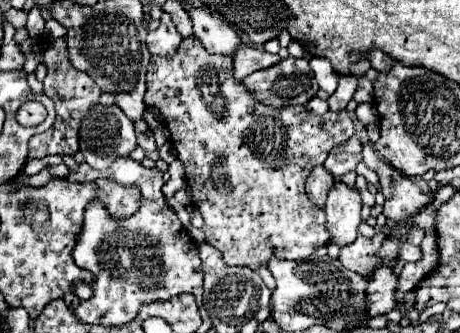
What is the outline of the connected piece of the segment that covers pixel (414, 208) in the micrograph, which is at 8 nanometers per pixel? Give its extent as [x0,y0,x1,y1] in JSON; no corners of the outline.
[363,144,431,222]

